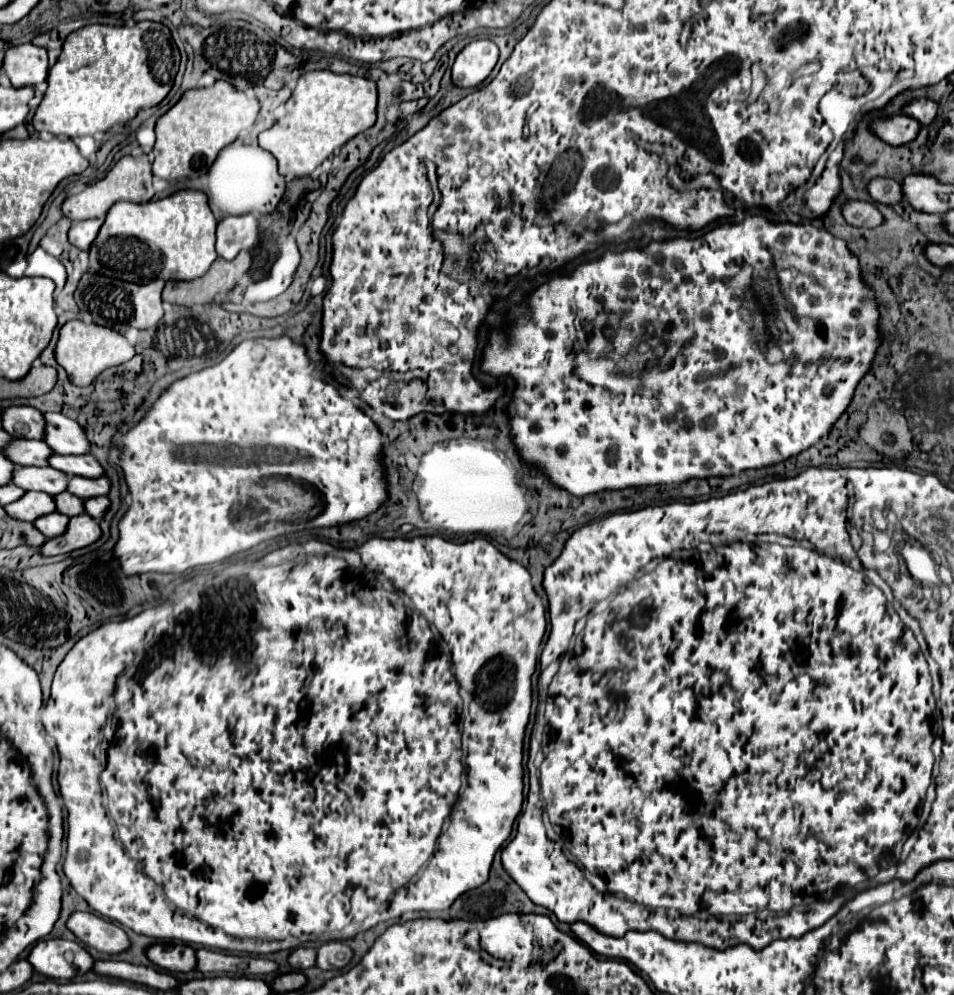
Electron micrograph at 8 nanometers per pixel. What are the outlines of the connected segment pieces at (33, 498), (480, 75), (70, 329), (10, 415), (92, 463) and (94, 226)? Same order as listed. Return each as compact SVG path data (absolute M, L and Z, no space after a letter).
M27 491L19 501L13 501L5 507L11 517L21 521L35 521L37 517L55 511L55 501L51 495L41 491Z
M471 41L465 45L453 63L453 83L459 87L477 87L493 71L499 59L493 41Z
M67 321L59 329L55 359L67 371L73 385L79 385L79 387L89 385L101 371L109 367L117 367L129 361L133 355L135 355L135 347L115 329L107 329L107 327L101 327L95 323L83 323L83 321Z
M7 407L3 409L3 431L19 439L43 439L43 415L35 407Z
M51 455L49 465L63 473L81 475L89 479L103 475L103 467L95 461L93 455Z
M101 219L77 221L77 223L73 223L71 229L69 229L69 241L71 241L75 247L87 251L87 249L91 247L91 243L95 241L95 237L97 237L101 225L103 225Z

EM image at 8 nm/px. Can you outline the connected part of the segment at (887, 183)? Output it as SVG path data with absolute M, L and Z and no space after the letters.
M877 177L867 185L867 191L875 201L885 205L895 205L901 201L901 187L897 181L889 177Z

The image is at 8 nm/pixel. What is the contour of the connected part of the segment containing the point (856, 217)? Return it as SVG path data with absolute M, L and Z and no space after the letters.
M845 201L841 211L845 221L853 227L877 227L883 223L883 215L869 201Z

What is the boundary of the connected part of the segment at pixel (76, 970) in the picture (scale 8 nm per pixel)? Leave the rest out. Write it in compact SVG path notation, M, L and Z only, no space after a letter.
M47 939L39 941L27 961L35 973L51 979L75 979L93 967L93 957L75 941L65 939Z

